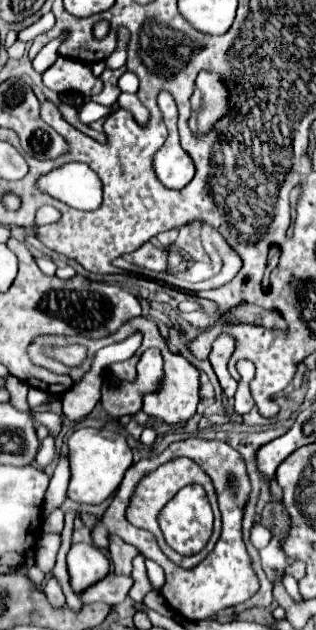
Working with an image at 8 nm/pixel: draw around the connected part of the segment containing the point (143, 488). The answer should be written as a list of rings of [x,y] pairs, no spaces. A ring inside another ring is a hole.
[[[178,457],[174,460],[168,462],[168,464],[164,464],[164,466],[160,466],[158,470],[154,470],[154,472],[150,472],[150,474],[146,474],[144,478],[142,478],[142,482],[138,484],[138,488],[136,488],[136,492],[134,492],[134,496],[138,496],[138,500],[136,500],[136,504],[134,504],[134,508],[132,508],[132,524],[134,526],[138,526],[138,528],[146,528],[146,530],[150,530],[154,536],[156,536],[156,540],[158,540],[158,546],[160,546],[160,550],[174,562],[174,564],[178,564],[178,566],[182,566],[182,568],[194,568],[206,554],[210,554],[212,552],[212,548],[214,548],[214,544],[216,544],[216,540],[220,538],[220,530],[222,530],[222,520],[220,520],[220,510],[218,510],[218,502],[216,502],[216,492],[214,492],[214,486],[212,486],[212,480],[206,476],[206,472],[202,470],[202,468],[198,468],[198,464],[194,464],[192,460],[186,457]],[[192,482],[196,482],[196,484],[202,484],[204,486],[204,490],[206,490],[206,494],[208,494],[208,498],[210,498],[210,504],[212,504],[212,510],[214,510],[214,532],[212,532],[212,538],[210,538],[210,542],[198,552],[198,554],[194,554],[194,556],[180,556],[178,552],[172,552],[172,548],[168,548],[168,544],[164,542],[164,536],[162,536],[162,532],[160,532],[160,526],[158,526],[158,522],[156,522],[156,512],[160,512],[160,508],[180,490],[180,488],[184,488],[186,484],[192,484]]]

